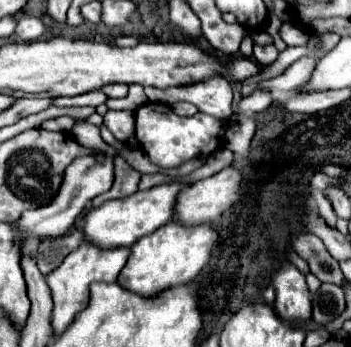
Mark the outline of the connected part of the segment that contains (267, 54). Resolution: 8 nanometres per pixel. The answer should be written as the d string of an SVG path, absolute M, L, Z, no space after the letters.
M254 45L254 57L260 65L272 65L278 59L278 49L274 45L266 45L266 47Z

